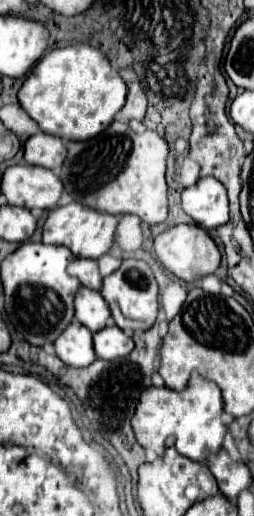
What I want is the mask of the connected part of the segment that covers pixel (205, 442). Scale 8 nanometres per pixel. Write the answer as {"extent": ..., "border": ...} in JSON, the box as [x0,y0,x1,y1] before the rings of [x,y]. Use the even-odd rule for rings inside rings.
{"extent":[132,377,228,461],"border":[[[194,377],[190,385],[178,393],[168,387],[150,387],[142,391],[138,409],[134,413],[132,429],[136,433],[138,443],[144,449],[152,449],[158,457],[164,455],[164,443],[170,435],[176,437],[176,451],[192,461],[206,461],[206,453],[218,453],[222,449],[228,427],[222,421],[224,399],[218,385],[204,381],[202,377]]]}

